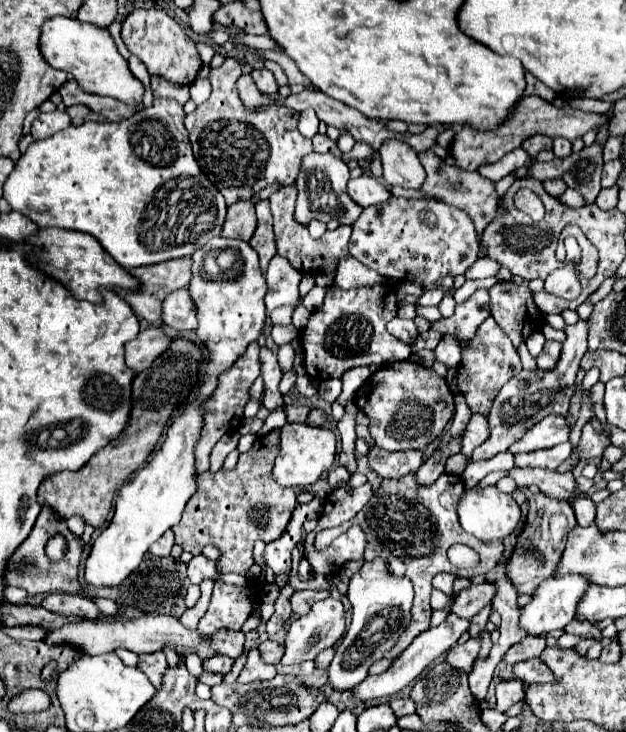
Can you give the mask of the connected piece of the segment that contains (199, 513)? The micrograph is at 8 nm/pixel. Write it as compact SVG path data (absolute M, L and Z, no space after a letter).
M270 432L266 436L260 436L254 442L254 448L240 454L240 460L236 464L234 470L218 470L218 472L204 472L197 475L196 494L188 500L182 520L172 528L176 534L176 544L180 544L186 552L190 554L200 554L204 546L212 544L216 548L220 548L222 558L218 560L218 570L222 574L228 572L236 572L236 574L246 574L252 566L252 546L256 540L264 540L264 542L272 542L276 538L280 538L280 534L284 532L292 510L296 506L296 496L298 490L296 488L282 488L272 480L272 462L278 454L278 440L280 440L280 432Z

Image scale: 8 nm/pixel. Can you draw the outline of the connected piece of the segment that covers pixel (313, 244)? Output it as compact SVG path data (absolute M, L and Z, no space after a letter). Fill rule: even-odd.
M286 186L276 190L270 196L270 210L274 216L274 238L276 238L276 246L278 246L278 254L284 256L296 270L300 272L320 272L324 270L324 266L328 266L330 260L340 260L344 256L348 256L348 240L350 240L350 226L340 226L335 230L327 230L324 235L314 240L308 230L304 226L300 226L294 220L294 204L296 204L296 188L294 186Z

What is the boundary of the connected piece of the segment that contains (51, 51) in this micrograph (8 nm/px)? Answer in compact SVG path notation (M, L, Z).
M52 16L42 26L40 52L52 68L72 74L84 92L112 96L130 106L138 106L138 110L142 108L144 86L130 72L128 62L116 50L116 44L106 28L92 26L90 22L80 22L78 18Z

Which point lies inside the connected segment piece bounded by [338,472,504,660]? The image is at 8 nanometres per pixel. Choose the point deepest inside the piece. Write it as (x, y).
(411, 527)

